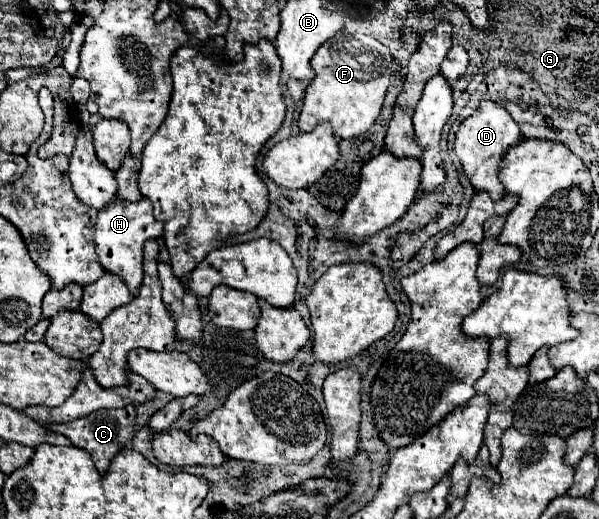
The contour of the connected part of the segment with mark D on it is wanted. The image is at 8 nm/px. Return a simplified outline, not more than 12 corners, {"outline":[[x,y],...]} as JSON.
{"outline":[[482,102],[456,132],[468,180],[492,200],[506,192],[498,158],[520,126],[496,102]]}

